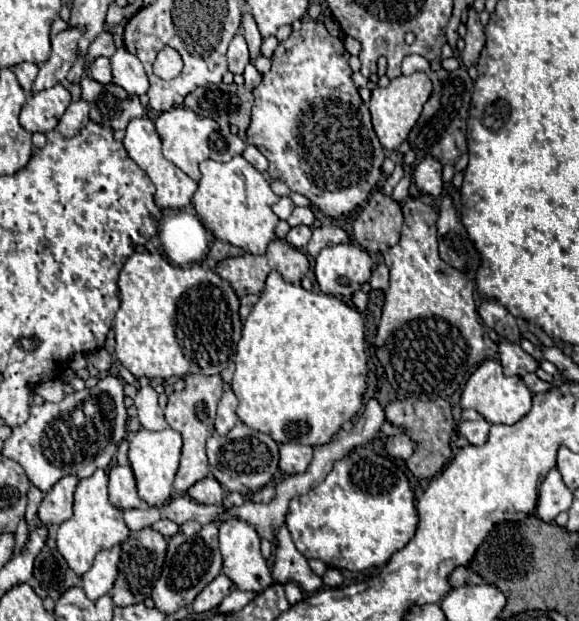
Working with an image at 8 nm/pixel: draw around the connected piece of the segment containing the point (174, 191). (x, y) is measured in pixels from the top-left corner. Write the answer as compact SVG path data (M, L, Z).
M143 116L143 118L135 118L127 124L125 128L125 140L123 140L123 146L129 154L129 158L149 174L151 182L155 184L157 188L157 194L155 194L155 204L159 208L183 208L191 202L195 190L197 190L197 182L193 182L183 170L179 170L173 162L165 160L163 154L161 154L161 138L159 134L155 132L155 126L153 122Z

